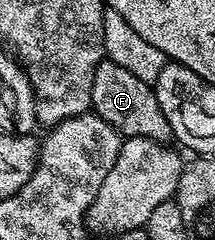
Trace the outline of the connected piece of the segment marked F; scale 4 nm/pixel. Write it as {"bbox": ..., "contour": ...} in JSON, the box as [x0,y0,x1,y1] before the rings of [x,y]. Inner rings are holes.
{"bbox":[91,60,172,144],"contour":[[[109,60],[99,63],[93,76],[93,92],[91,93],[91,110],[105,124],[109,124],[124,139],[148,138],[164,144],[172,141],[171,125],[165,120],[165,112],[161,112],[161,104],[157,104],[152,83],[137,80],[133,72],[121,68],[121,64],[113,64]]]}

